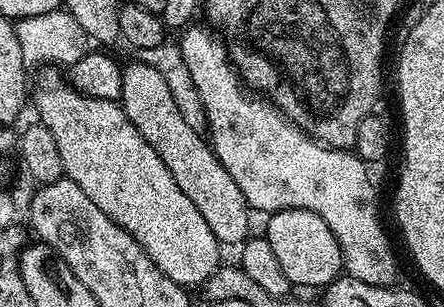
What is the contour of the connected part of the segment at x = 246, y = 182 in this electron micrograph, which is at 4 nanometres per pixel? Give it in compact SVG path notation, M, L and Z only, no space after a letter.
M190 26L182 34L186 35L179 39L183 60L186 61L187 70L191 73L205 110L209 145L219 157L223 169L231 173L235 185L239 185L239 193L243 193L246 203L254 212L272 213L290 207L311 209L311 213L319 213L319 217L327 221L331 233L335 233L339 241L341 262L348 274L367 285L394 286L398 282L397 259L393 256L393 247L385 236L385 227L381 224L380 213L377 212L377 191L373 188L372 177L369 176L370 168L352 150L318 143L287 119L274 103L250 91L241 82L241 76L233 66L224 42L208 26L197 26Z

